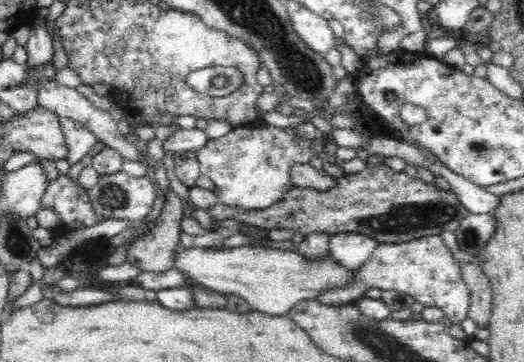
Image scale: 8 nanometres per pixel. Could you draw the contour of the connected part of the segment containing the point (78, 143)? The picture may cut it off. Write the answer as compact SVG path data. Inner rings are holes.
M60 117L60 124L68 147L66 161L69 165L76 164L92 150L97 141L96 135L71 118Z

